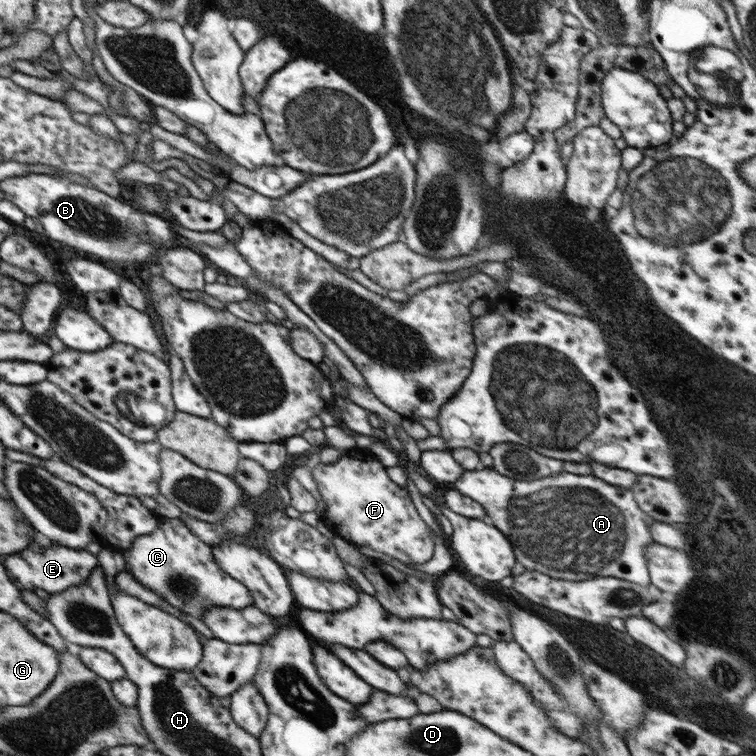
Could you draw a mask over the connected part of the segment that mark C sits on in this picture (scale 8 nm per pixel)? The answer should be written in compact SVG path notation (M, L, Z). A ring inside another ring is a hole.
M180 518L162 522L156 530L135 538L129 549L120 552L126 561L126 572L130 570L142 586L198 619L203 620L202 614L211 606L240 610L253 604L250 589L216 564L212 547L202 542Z

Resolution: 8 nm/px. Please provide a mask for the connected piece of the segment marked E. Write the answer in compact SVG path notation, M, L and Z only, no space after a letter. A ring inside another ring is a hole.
M52 544L52 546L42 547L42 550L25 549L20 553L8 555L7 562L8 574L16 586L34 590L41 588L48 593L59 593L61 590L81 584L83 580L92 578L100 569L100 559L85 549L76 550L72 547Z

